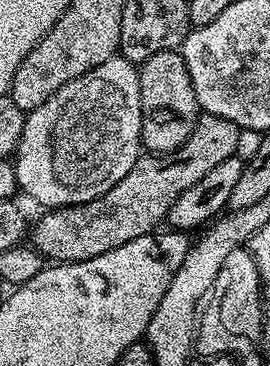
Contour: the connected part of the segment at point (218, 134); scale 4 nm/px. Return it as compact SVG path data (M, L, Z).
M208 114L198 115L197 124L191 134L178 148L164 154L142 154L135 166L99 198L86 204L76 204L66 208L42 211L37 225L31 228L31 244L46 261L59 264L83 262L87 258L99 258L131 238L139 238L154 231L157 224L166 219L175 198L195 186L199 178L207 175L207 170L215 170L223 158L238 155L237 144L242 143L241 129L236 128L227 118Z

